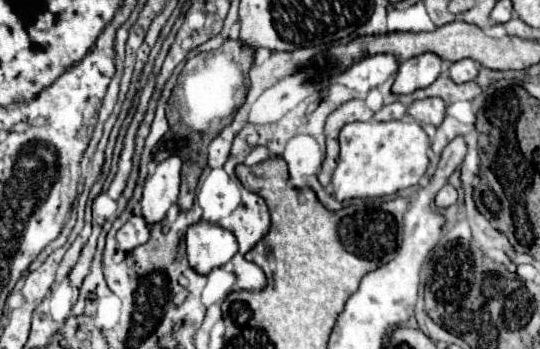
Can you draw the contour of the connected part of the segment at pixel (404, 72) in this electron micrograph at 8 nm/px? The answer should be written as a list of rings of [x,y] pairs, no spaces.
[[[420,54],[418,58],[404,60],[400,64],[396,82],[392,86],[394,94],[412,94],[418,88],[426,88],[440,76],[442,58],[436,54]]]

